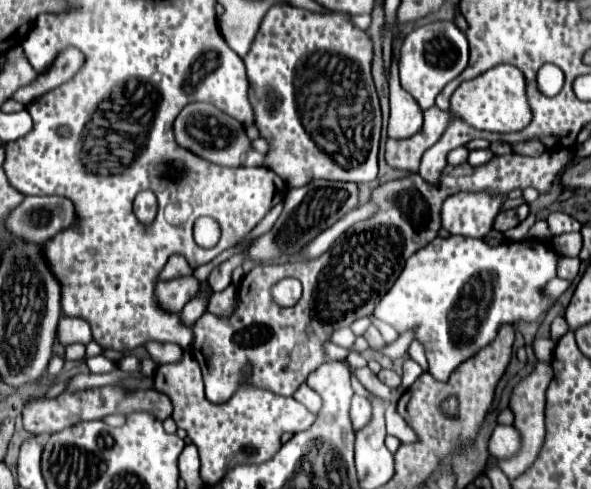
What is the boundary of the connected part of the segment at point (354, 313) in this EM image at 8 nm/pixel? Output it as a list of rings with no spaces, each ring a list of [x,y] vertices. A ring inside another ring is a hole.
[[[558,149],[558,151],[544,151],[540,157],[526,157],[526,155],[502,155],[494,157],[490,163],[482,167],[472,167],[472,165],[458,165],[452,167],[448,165],[442,173],[442,181],[438,187],[428,185],[420,175],[410,175],[398,181],[384,183],[382,187],[374,189],[372,201],[378,203],[380,211],[376,217],[352,225],[334,245],[328,253],[324,253],[318,259],[312,261],[286,261],[286,263],[274,263],[274,265],[256,265],[250,273],[244,275],[244,279],[238,285],[238,303],[228,317],[216,317],[214,313],[206,311],[196,323],[194,323],[194,345],[192,345],[192,357],[200,363],[202,375],[204,375],[204,385],[206,385],[206,397],[212,403],[224,403],[232,397],[232,393],[238,389],[238,383],[242,379],[244,365],[252,365],[252,383],[262,387],[262,389],[272,389],[278,395],[294,395],[296,389],[306,381],[310,371],[318,369],[326,361],[324,353],[324,343],[330,341],[332,333],[340,327],[350,327],[356,319],[360,317],[370,317],[374,313],[374,307],[378,301],[388,293],[388,289],[394,285],[394,281],[400,277],[400,271],[404,269],[408,257],[434,241],[438,237],[438,231],[442,229],[440,221],[440,209],[442,203],[460,191],[466,193],[490,193],[490,195],[508,195],[514,189],[526,189],[534,187],[538,193],[550,191],[554,179],[568,167],[572,161],[572,149]],[[284,277],[296,277],[304,285],[304,293],[300,301],[294,307],[278,307],[272,297],[270,289],[276,281]],[[302,343],[308,347],[308,357],[302,359],[298,367],[290,367],[292,359],[292,347]]]

